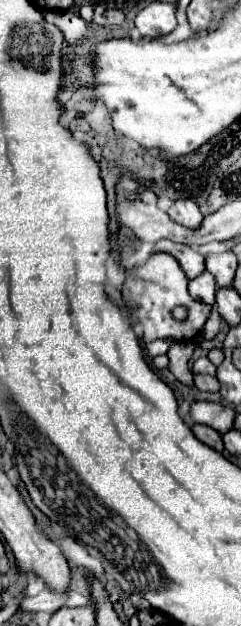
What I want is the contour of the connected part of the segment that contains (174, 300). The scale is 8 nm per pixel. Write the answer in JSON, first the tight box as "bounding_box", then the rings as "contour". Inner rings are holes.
{"bounding_box":[126,254,212,342],"contour":[[[170,254],[158,256],[156,258],[156,280],[144,280],[140,276],[128,276],[126,284],[130,288],[130,300],[128,304],[134,308],[134,314],[138,316],[138,320],[144,324],[144,342],[152,342],[156,338],[170,338],[170,340],[192,340],[194,336],[198,336],[210,316],[212,306],[204,304],[200,300],[194,300],[188,292],[188,280],[180,268],[180,264],[176,262],[176,258],[172,258]],[[176,306],[184,306],[188,308],[188,316],[184,320],[176,320],[172,316],[172,310]]]}

